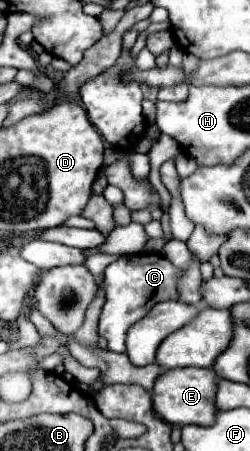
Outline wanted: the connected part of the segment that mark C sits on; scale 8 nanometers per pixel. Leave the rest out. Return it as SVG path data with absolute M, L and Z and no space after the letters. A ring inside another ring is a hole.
M124 255L104 271L104 293L106 303L98 321L98 335L106 339L108 349L114 353L126 353L126 331L134 321L142 319L156 303L178 299L178 281L182 273L166 257L146 255Z

